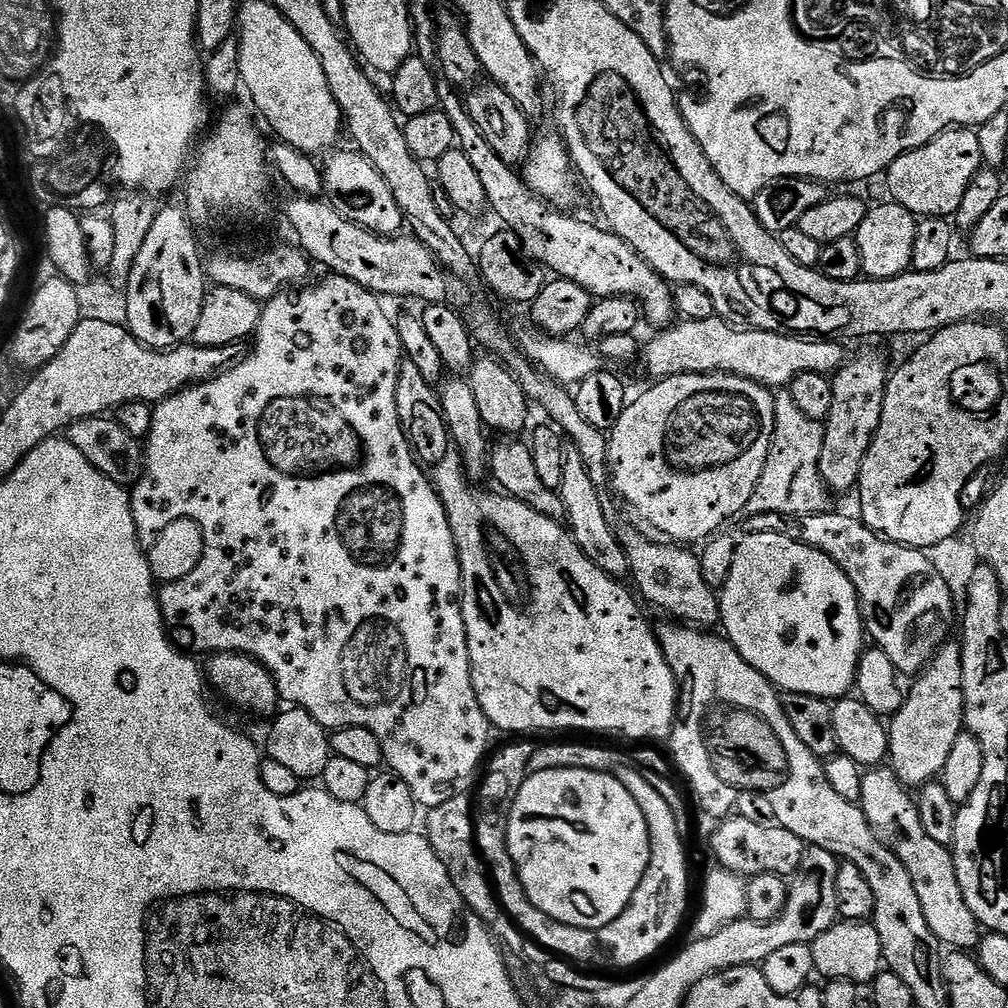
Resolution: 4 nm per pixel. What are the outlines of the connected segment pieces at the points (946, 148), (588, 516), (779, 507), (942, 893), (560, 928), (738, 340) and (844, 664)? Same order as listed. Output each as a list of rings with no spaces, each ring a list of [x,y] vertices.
[[[947,128],[926,146],[918,146],[902,154],[888,167],[888,192],[893,201],[910,210],[917,218],[939,216],[955,217],[966,186],[982,167],[982,152],[979,150],[978,132],[970,128]]]
[[[569,447],[564,454],[562,466],[562,486],[559,488],[564,507],[564,520],[572,533],[572,539],[584,551],[586,558],[594,562],[607,576],[619,577],[624,569],[627,569],[628,559],[624,556],[624,547],[616,536],[616,528],[613,521],[606,518],[600,501],[601,489],[594,486],[590,479],[590,470],[586,470],[586,462],[582,462],[582,454],[578,450]]]
[[[791,391],[775,393],[774,434],[772,445],[762,470],[762,478],[747,503],[749,515],[754,513],[790,514],[791,516],[813,516],[829,507],[830,493],[820,476],[820,455],[824,441],[824,425],[819,420],[806,418],[794,403]]]
[[[877,766],[865,771],[861,778],[860,809],[866,814],[874,834],[906,866],[906,874],[910,874],[910,882],[914,882],[914,891],[918,893],[918,903],[922,905],[922,918],[926,918],[926,926],[940,939],[941,945],[948,950],[976,950],[980,946],[982,925],[976,915],[966,906],[966,898],[962,898],[962,886],[958,886],[956,863],[949,845],[934,842],[926,829],[922,827],[922,818],[918,818],[918,806],[913,793],[897,778],[888,766]]]
[[[511,742],[493,758],[487,761],[483,769],[484,777],[480,785],[474,791],[474,803],[472,806],[472,825],[474,826],[474,838],[476,848],[480,852],[480,859],[484,861],[496,890],[496,899],[499,900],[504,915],[513,925],[517,924],[519,931],[529,941],[537,940],[539,947],[553,957],[568,961],[571,965],[585,966],[592,964],[599,956],[602,956],[600,938],[596,932],[591,932],[578,926],[566,926],[566,922],[558,922],[550,918],[550,914],[542,914],[538,906],[526,898],[526,890],[516,873],[514,862],[510,858],[508,849],[508,815],[512,809],[514,798],[522,786],[525,777],[530,773],[528,765],[530,756],[528,748],[521,748],[518,742]]]
[[[719,318],[684,320],[657,332],[660,333],[642,348],[642,360],[644,356],[644,364],[652,378],[684,376],[688,372],[723,372],[752,380],[769,390],[780,390],[791,385],[798,374],[834,374],[846,359],[845,345],[834,340],[737,330],[728,321]]]
[[[750,532],[743,538],[736,545],[730,578],[718,592],[723,635],[781,693],[814,694],[829,702],[847,697],[866,647],[864,618],[850,578],[822,550],[782,538],[782,534]]]

